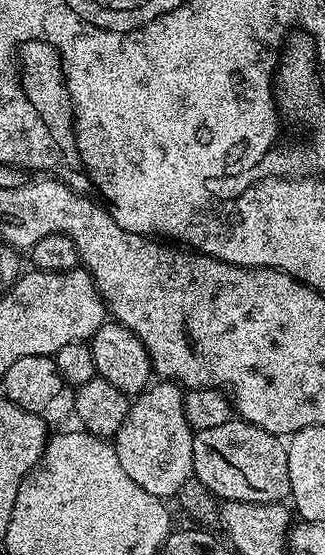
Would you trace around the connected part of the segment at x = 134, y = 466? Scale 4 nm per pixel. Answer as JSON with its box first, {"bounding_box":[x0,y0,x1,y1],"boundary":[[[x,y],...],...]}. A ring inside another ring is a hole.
{"bounding_box":[114,381,193,501],"boundary":[[[156,381],[135,396],[124,424],[114,436],[118,461],[135,483],[146,493],[168,501],[176,497],[183,483],[193,478],[192,426],[186,421],[184,391],[171,381]]]}

